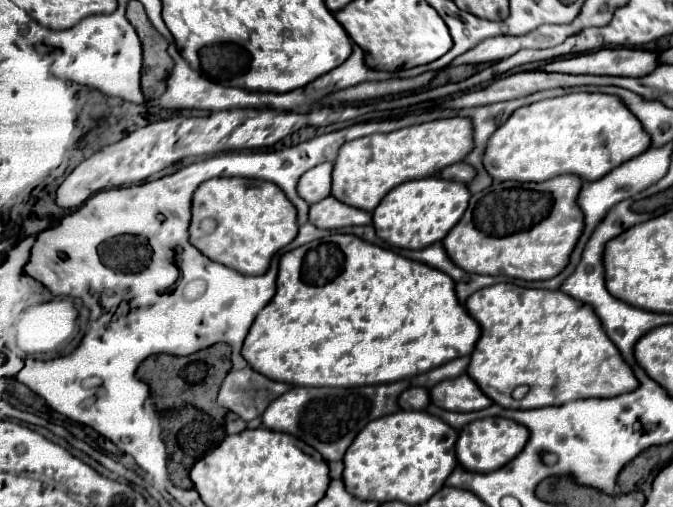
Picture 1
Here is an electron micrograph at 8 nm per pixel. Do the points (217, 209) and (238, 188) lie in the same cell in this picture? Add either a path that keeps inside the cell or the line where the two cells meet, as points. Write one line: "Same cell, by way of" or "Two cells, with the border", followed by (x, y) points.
Same cell, by way of (225, 189)

